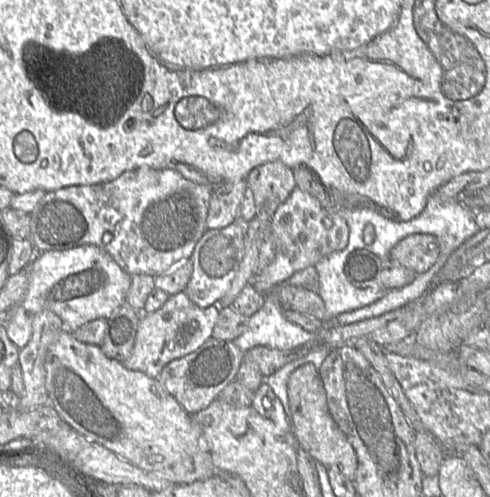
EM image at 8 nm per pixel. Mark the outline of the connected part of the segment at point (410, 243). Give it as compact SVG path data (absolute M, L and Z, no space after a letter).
M416 233L400 240L390 251L390 260L415 275L427 272L438 259L440 245L432 234Z

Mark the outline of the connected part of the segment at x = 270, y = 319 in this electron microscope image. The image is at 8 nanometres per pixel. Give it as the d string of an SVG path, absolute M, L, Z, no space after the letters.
M274 292L265 295L262 308L249 318L247 329L233 343L244 353L256 346L265 346L278 350L292 350L317 340L317 332L310 332L284 317L284 309Z

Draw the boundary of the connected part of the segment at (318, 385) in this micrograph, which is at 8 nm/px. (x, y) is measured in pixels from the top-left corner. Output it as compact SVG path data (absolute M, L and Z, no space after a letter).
M306 363L291 373L287 393L292 414L292 433L299 447L302 447L316 462L326 468L336 468L347 479L354 481L358 466L355 450L329 412L326 391L319 370L314 364Z

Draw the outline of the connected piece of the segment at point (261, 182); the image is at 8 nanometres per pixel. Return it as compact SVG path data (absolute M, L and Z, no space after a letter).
M281 161L256 166L246 180L254 196L255 217L261 221L271 221L279 205L296 187L293 170Z

